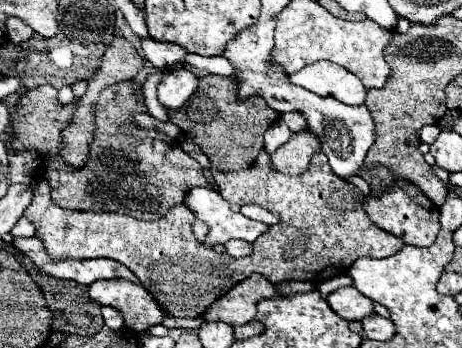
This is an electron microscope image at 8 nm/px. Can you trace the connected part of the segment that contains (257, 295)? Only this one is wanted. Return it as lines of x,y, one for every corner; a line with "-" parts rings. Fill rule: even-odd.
255,273
255,279
247,277
245,281
235,285
233,291
229,291
221,299
217,299
207,309
203,319
205,321
223,321
223,323
237,327
237,325
243,325
243,323
249,323
251,319
255,319
257,303
261,299
277,299
281,295
283,293
279,289
275,289
275,285
267,277

